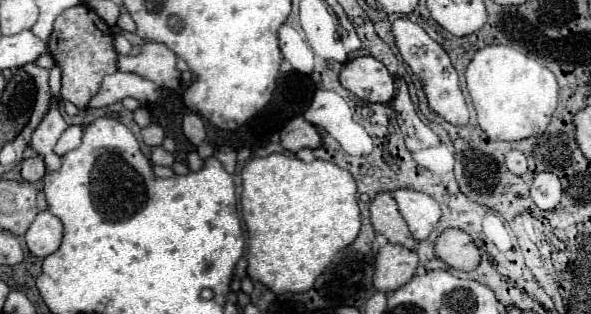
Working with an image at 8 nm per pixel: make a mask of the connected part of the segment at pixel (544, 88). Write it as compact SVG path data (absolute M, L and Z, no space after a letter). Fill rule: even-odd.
M485 46L475 52L465 72L477 122L493 140L523 140L547 130L557 108L555 74L537 60L537 54L511 46Z

